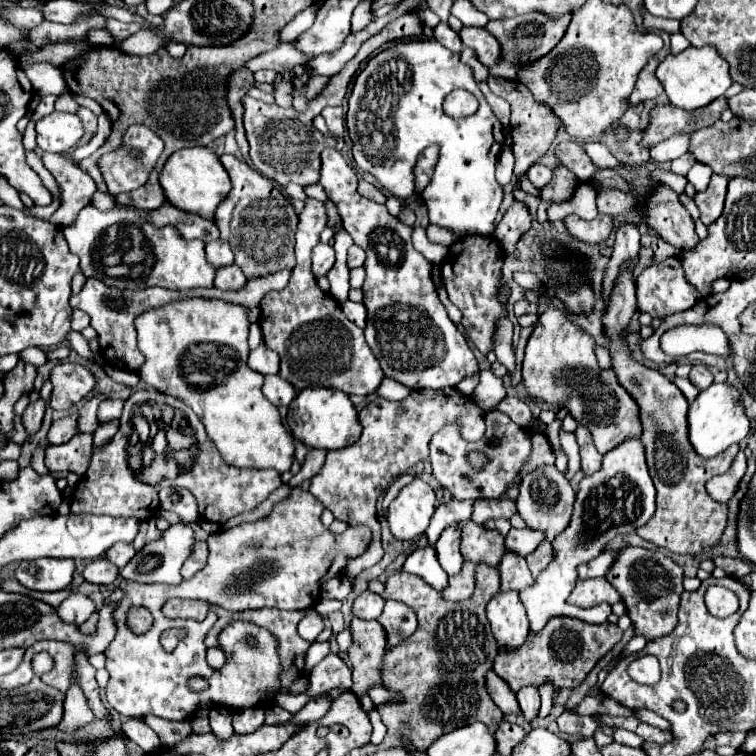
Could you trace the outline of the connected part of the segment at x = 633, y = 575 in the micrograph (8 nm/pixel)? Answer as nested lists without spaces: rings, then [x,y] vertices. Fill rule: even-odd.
[[[625,547],[619,553],[615,565],[609,569],[607,579],[621,593],[629,611],[627,615],[635,627],[635,635],[641,635],[647,641],[655,641],[675,631],[679,597],[683,593],[683,569],[671,557],[643,547]]]

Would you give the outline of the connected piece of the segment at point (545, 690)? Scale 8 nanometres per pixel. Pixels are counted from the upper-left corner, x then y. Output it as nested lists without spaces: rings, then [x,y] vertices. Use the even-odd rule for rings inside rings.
[[[551,685],[541,687],[541,709],[539,709],[539,719],[545,719],[551,713],[553,699],[551,699]]]

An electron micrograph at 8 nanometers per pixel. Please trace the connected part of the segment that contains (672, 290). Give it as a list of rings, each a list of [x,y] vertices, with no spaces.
[[[669,257],[661,265],[647,267],[637,277],[635,283],[637,283],[637,309],[641,313],[649,313],[651,317],[661,317],[661,315],[671,315],[677,311],[691,309],[701,299],[701,293],[695,289],[695,285],[687,281],[681,261],[677,257]]]

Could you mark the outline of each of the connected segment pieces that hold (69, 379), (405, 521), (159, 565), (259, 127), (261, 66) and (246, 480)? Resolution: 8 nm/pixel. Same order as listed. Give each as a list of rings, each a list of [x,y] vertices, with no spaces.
[[[65,361],[53,367],[51,383],[53,397],[49,405],[57,411],[67,411],[95,387],[95,377],[83,365]]]
[[[419,477],[405,485],[391,501],[387,521],[397,539],[413,539],[425,533],[435,511],[435,493]]]
[[[185,523],[171,525],[163,533],[163,539],[147,543],[141,551],[137,551],[137,555],[121,569],[121,577],[127,581],[135,581],[135,583],[179,583],[183,579],[179,575],[179,569],[183,561],[187,559],[193,543],[195,539],[193,539],[191,527],[187,527]]]
[[[407,13],[401,15],[399,19],[391,21],[389,25],[385,25],[377,35],[373,35],[371,39],[367,39],[359,53],[345,63],[345,67],[335,73],[333,77],[329,77],[329,83],[321,89],[321,93],[317,97],[313,97],[307,103],[307,111],[297,113],[293,107],[279,107],[275,103],[267,105],[263,101],[257,101],[253,97],[245,97],[243,105],[245,105],[245,115],[243,115],[243,123],[245,123],[245,131],[247,131],[247,141],[249,141],[249,155],[251,155],[251,163],[253,167],[263,173],[269,181],[277,183],[279,187],[287,187],[287,183],[297,183],[301,187],[313,185],[319,181],[319,171],[321,171],[321,153],[327,147],[335,147],[337,141],[331,137],[325,137],[323,133],[319,133],[313,127],[313,119],[327,107],[327,105],[341,105],[345,93],[347,93],[347,85],[351,81],[351,77],[355,75],[355,71],[359,69],[359,65],[373,55],[381,45],[389,43],[389,41],[397,41],[403,37],[415,37],[421,35],[421,27],[423,23],[419,21],[417,15]]]
[[[283,43],[275,49],[265,52],[246,63],[246,69],[251,73],[260,70],[273,70],[276,73],[291,71],[295,65],[305,65],[308,56],[297,50],[291,43]]]
[[[185,407],[185,417],[189,421],[189,425],[195,431],[195,439],[197,439],[197,449],[199,455],[195,459],[195,463],[191,465],[189,471],[185,471],[181,477],[177,477],[177,485],[189,489],[197,503],[199,503],[199,515],[205,521],[219,521],[221,525],[225,525],[231,517],[237,517],[245,511],[253,511],[261,501],[265,501],[279,485],[281,485],[281,477],[279,473],[275,473],[275,469],[239,469],[239,467],[231,467],[227,465],[221,457],[219,451],[215,449],[215,445],[209,441],[203,423],[197,419],[197,415]]]

